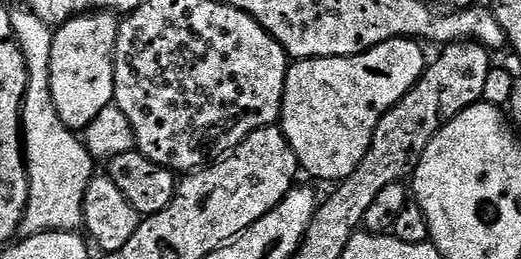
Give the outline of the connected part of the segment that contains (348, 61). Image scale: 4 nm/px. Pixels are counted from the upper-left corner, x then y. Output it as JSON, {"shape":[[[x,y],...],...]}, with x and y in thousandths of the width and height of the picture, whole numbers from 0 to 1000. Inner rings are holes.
{"shape":[[[754,143],[737,166],[729,166],[718,189],[708,189],[702,205],[693,205],[681,220],[601,220],[589,236],[566,232],[562,247],[549,270],[549,317],[545,320],[545,382],[541,386],[541,444],[537,456],[537,494],[553,537],[553,552],[560,568],[560,583],[568,598],[578,664],[582,672],[597,668],[610,699],[633,699],[631,707],[647,707],[668,691],[668,676],[676,676],[676,660],[683,660],[683,645],[691,645],[691,629],[699,614],[699,598],[706,583],[706,568],[714,552],[714,521],[722,506],[722,490],[729,475],[729,459],[739,436],[785,351],[791,332],[810,297],[810,278],[818,270],[821,247],[821,216],[793,143]]]}

